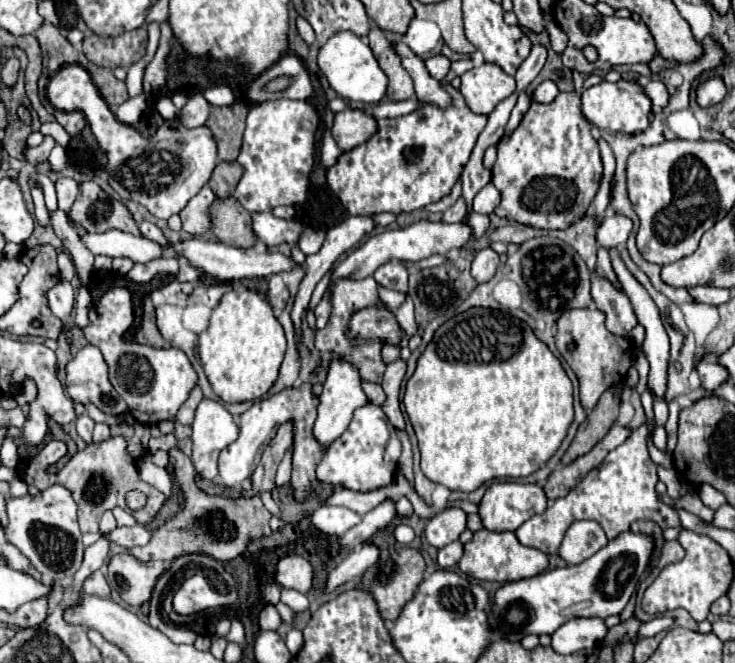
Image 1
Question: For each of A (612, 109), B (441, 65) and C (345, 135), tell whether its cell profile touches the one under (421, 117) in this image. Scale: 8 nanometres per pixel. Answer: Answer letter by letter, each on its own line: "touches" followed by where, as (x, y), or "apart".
A: apart
B: apart
C: touches (364, 141)

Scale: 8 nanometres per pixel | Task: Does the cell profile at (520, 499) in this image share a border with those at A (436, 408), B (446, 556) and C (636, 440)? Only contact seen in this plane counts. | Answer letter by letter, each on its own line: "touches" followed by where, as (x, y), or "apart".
A: touches (501, 479)
B: apart
C: touches (531, 517)

